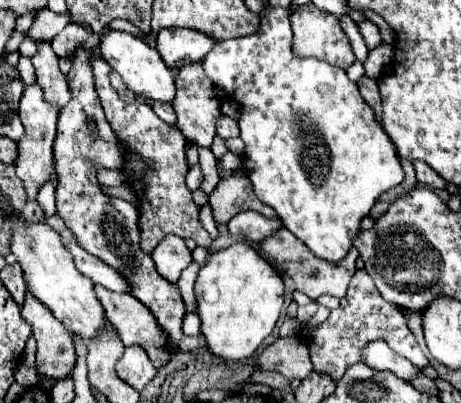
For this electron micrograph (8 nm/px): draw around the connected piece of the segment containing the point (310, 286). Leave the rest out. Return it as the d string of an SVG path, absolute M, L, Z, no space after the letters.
M282 229L278 233L274 233L274 237L270 237L270 241L262 241L262 253L278 267L282 269L286 275L290 275L296 283L296 291L306 293L310 299L318 299L320 295L334 295L334 297L344 297L348 283L356 271L356 259L358 259L358 251L356 247L350 249L350 253L338 261L338 263L330 263L324 261L320 257L316 257L304 241L300 241L296 235L292 235L288 229Z

